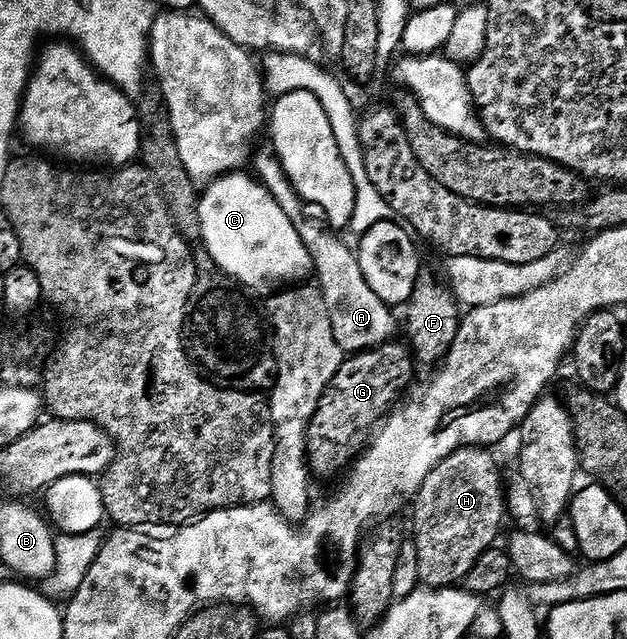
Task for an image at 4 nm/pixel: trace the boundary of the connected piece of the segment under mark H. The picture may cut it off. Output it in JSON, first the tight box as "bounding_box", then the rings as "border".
{"bounding_box":[412,446,507,588],"border":[[[463,446],[441,460],[441,463],[432,470],[423,480],[421,491],[417,494],[413,510],[412,541],[418,550],[418,576],[420,585],[425,588],[440,588],[443,586],[456,587],[464,583],[468,574],[469,562],[478,561],[483,552],[494,549],[497,533],[501,530],[501,521],[507,513],[507,482],[501,479],[501,470],[493,459],[494,451],[483,446]]]}

